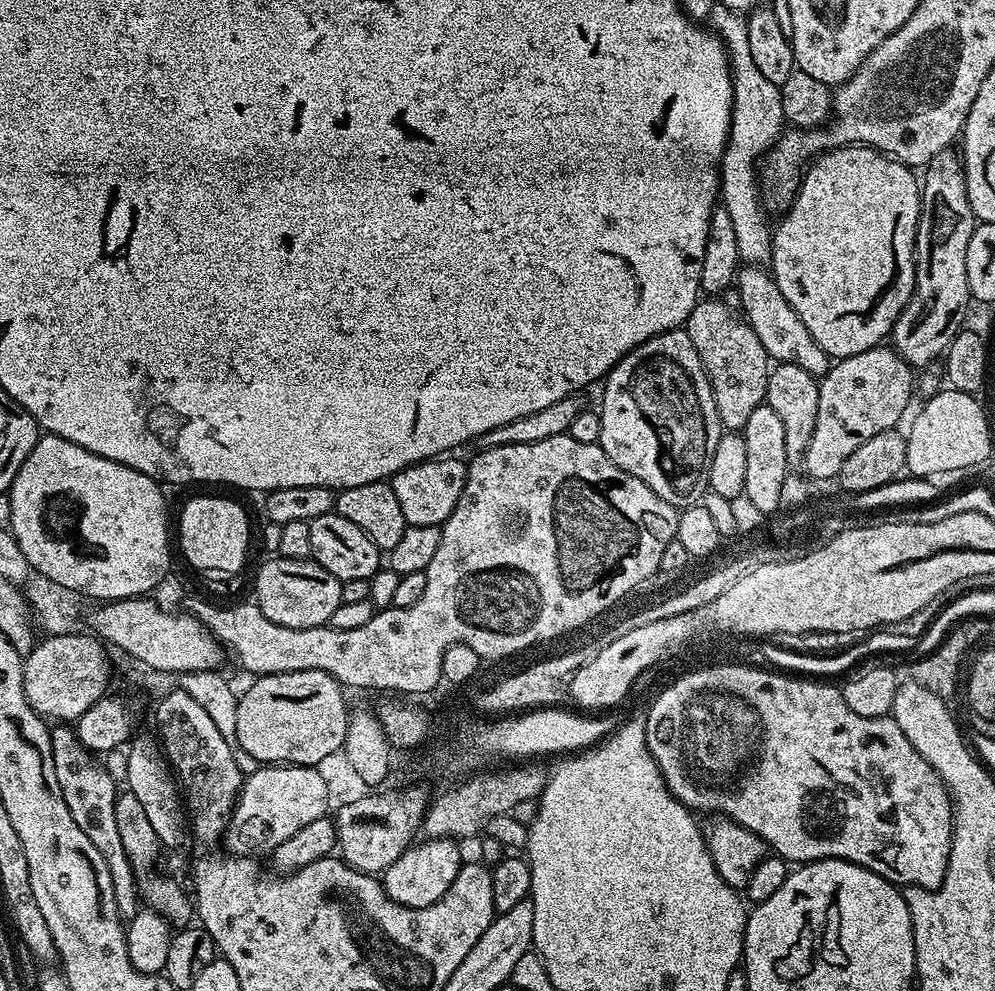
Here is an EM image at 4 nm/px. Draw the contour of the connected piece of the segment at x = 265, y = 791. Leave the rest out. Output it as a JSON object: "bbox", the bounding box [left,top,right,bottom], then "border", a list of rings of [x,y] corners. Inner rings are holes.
{"bbox":[226,766,330,854],"border":[[[262,766],[246,777],[236,799],[236,808],[226,829],[226,840],[232,843],[236,854],[271,853],[290,834],[302,830],[302,826],[325,815],[330,803],[326,783],[316,766]]]}

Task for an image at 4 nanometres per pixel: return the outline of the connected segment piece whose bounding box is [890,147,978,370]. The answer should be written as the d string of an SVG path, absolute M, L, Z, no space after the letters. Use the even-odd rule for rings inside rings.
M955 147L934 154L924 174L920 190L920 221L916 227L916 281L912 296L894 322L890 337L891 347L916 370L927 369L931 360L937 361L943 357L950 342L961 331L963 324L960 323L963 322L968 304L972 300L970 286L966 282L966 246L970 246L970 234L978 223L970 206L970 198L966 194L964 161L960 159L960 153Z

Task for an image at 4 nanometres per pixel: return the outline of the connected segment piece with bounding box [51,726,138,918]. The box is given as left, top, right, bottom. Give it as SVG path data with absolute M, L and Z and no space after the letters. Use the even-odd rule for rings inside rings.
M56 726L52 733L52 757L56 763L58 786L66 806L70 806L70 814L74 814L74 822L82 826L86 838L94 842L98 854L106 862L114 882L116 908L121 917L131 918L138 911L138 893L136 890L136 875L132 872L130 862L126 858L126 850L122 850L122 838L118 835L118 825L114 822L114 802L118 795L118 787L112 781L112 776L104 768L95 764L93 753L80 745L75 731L68 726Z

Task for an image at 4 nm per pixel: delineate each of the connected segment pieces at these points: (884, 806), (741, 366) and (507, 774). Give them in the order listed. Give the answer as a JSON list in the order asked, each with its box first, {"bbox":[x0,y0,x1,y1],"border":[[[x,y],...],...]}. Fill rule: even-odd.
[{"bbox":[644,663,952,889],"border":[[[731,663],[716,664],[713,668],[696,668],[693,672],[686,673],[681,680],[674,681],[669,688],[664,688],[657,694],[652,709],[646,715],[644,729],[648,749],[654,762],[660,767],[662,778],[673,798],[681,800],[696,814],[708,812],[707,814],[729,816],[734,822],[746,826],[746,830],[761,836],[765,845],[786,861],[849,860],[851,864],[862,866],[897,886],[930,889],[938,887],[944,880],[952,845],[952,797],[930,762],[926,762],[926,758],[922,758],[922,754],[914,750],[910,738],[906,738],[898,722],[891,715],[862,718],[862,714],[854,714],[854,710],[846,706],[843,691],[839,687],[831,688],[828,682],[821,682],[816,678],[797,678],[792,674],[781,674],[760,666]]]},{"bbox":[686,298,770,430],"border":[[[720,298],[697,302],[688,315],[686,331],[704,363],[721,425],[728,430],[743,430],[746,418],[765,403],[768,385],[770,361],[766,350],[762,350],[762,342],[758,342],[758,334],[754,334],[743,315],[728,308]]]},{"bbox":[423,762,550,842],"border":[[[520,762],[515,765],[517,768],[497,767],[461,779],[457,788],[452,788],[449,792],[442,793],[437,800],[435,797],[431,801],[424,814],[423,835],[430,840],[451,838],[457,842],[464,842],[467,836],[479,837],[485,831],[488,817],[503,812],[511,813],[519,804],[524,804],[527,800],[535,801],[544,791],[550,772],[538,763],[540,762]]]}]

